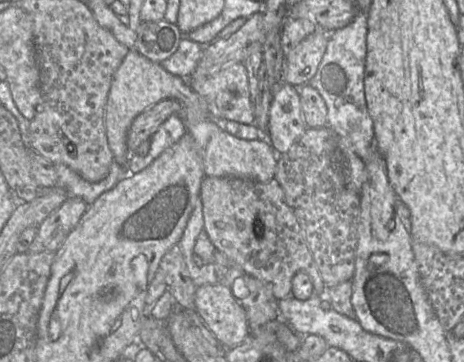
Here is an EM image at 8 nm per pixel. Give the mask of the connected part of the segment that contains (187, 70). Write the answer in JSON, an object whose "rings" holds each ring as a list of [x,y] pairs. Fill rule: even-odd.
{"rings":[[[182,37],[176,52],[162,61],[161,66],[170,74],[187,80],[195,70],[204,52],[204,46]]]}

